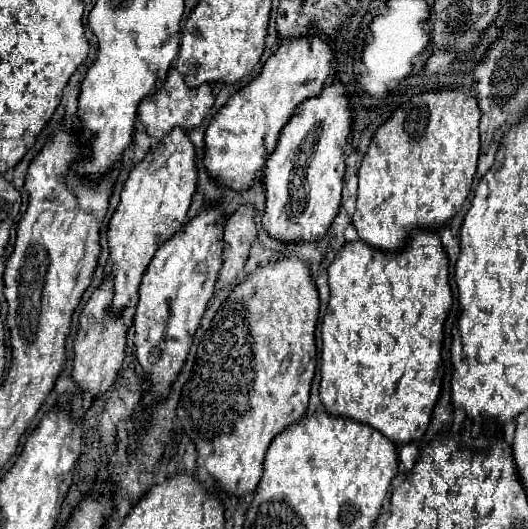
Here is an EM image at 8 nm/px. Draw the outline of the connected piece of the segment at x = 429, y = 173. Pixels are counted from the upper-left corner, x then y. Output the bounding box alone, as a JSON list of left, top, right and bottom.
[351,87,479,251]

